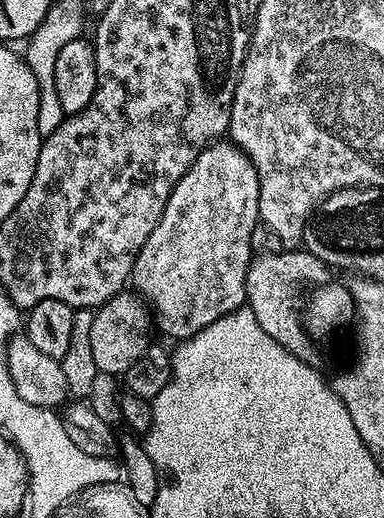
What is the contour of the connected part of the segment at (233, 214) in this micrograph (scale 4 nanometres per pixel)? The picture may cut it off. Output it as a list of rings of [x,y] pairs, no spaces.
[[[218,139],[189,165],[188,171],[175,183],[167,207],[143,251],[135,259],[131,278],[134,290],[151,306],[155,325],[169,337],[193,337],[203,327],[223,319],[246,304],[245,288],[249,262],[254,256],[251,235],[259,223],[259,175],[251,159],[232,140]]]

